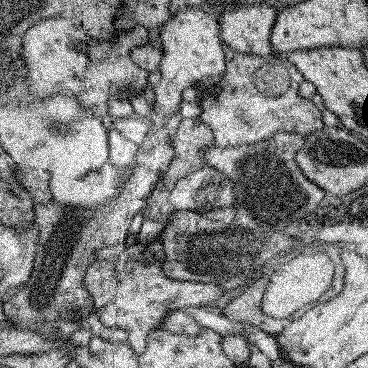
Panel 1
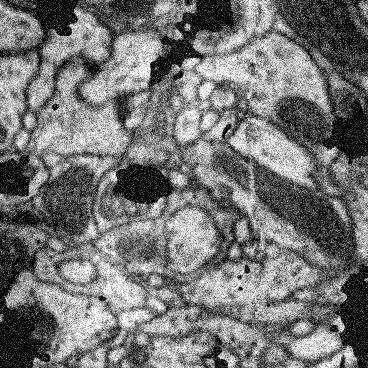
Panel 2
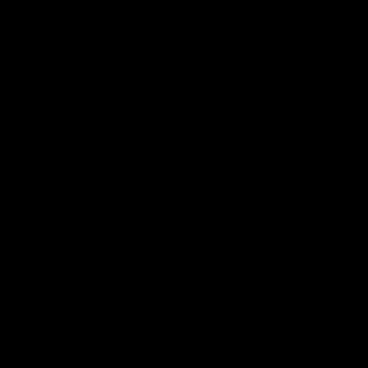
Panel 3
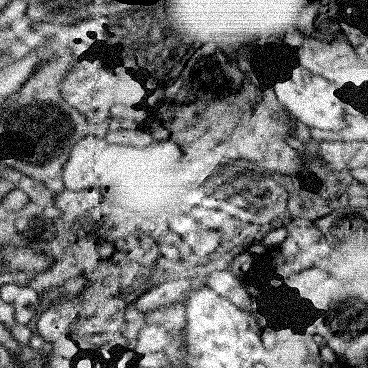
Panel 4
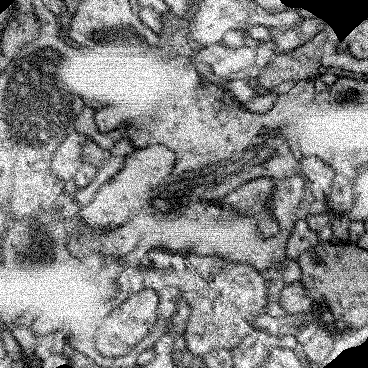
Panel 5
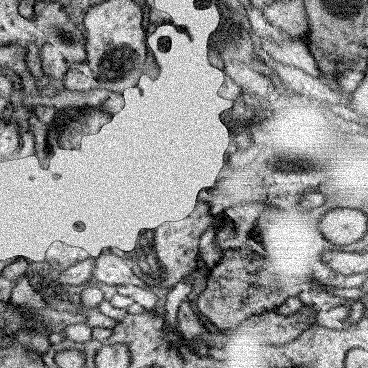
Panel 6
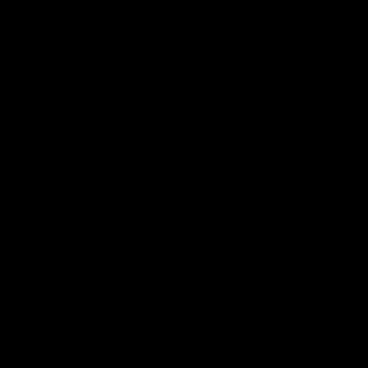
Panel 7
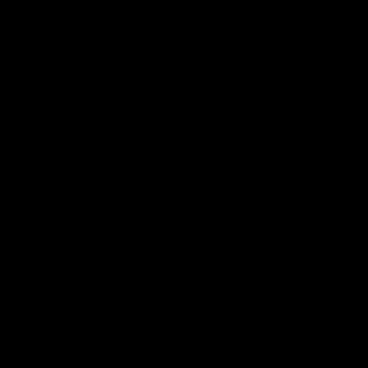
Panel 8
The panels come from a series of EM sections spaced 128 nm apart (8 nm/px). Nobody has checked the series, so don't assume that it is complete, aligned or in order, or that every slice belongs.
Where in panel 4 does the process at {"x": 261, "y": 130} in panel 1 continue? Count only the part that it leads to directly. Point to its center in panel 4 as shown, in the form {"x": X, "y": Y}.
{"x": 357, "y": 129}

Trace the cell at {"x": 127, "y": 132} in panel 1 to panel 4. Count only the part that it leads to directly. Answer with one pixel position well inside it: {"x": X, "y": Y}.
{"x": 139, "y": 140}

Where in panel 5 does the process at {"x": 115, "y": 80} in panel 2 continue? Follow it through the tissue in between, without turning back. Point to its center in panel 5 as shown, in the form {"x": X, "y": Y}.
{"x": 228, "y": 63}

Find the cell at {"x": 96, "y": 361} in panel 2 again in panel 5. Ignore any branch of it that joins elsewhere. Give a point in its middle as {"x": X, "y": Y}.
{"x": 348, "y": 294}

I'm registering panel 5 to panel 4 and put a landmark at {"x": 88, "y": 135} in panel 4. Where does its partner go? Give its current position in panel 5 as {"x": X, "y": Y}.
{"x": 70, "y": 210}

